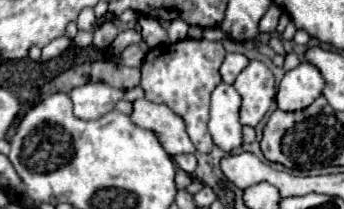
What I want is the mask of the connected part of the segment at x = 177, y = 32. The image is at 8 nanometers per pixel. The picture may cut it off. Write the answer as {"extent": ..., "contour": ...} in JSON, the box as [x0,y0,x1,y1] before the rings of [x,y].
{"extent":[168,18,190,42],"contour":[[[182,18],[172,20],[172,22],[170,22],[170,26],[168,26],[170,42],[180,42],[180,40],[184,40],[184,38],[188,36],[188,28],[190,28],[190,26],[188,26]]]}

